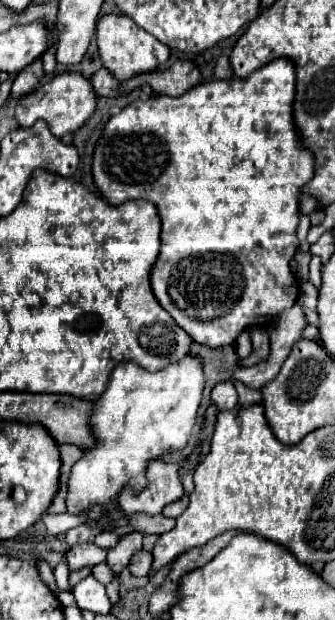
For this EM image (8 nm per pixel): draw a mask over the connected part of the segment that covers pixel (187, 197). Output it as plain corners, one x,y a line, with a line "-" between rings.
270,61
268,65
264,65
264,69
258,69
256,73
252,73
252,77
246,77
246,79
238,79
238,77
224,79
224,81
214,79
214,81
198,83
196,87
188,89
188,93
180,97
156,95
146,101
138,99
126,105
118,115
110,117
110,121
102,129
100,141
94,147
94,157
92,157
94,185
110,205
120,205
132,199
144,199
156,205
162,221
162,233
160,233
162,247
150,273
150,285
152,285
154,297
196,343
208,345
212,349
234,345
236,337
246,327
272,325
274,317
280,311
292,307
300,295
300,283
292,275
288,263
298,247
298,239
296,239
296,227
300,219
298,197
300,197
300,189
312,179
312,153
308,153
308,149
302,149
300,139
296,137
296,133
292,133
292,89
294,89
292,63

